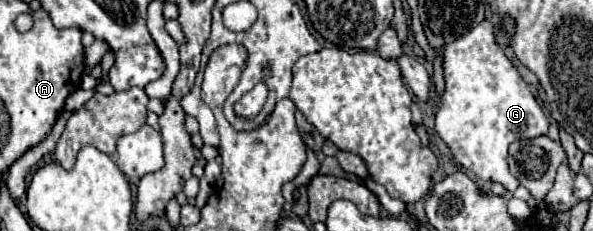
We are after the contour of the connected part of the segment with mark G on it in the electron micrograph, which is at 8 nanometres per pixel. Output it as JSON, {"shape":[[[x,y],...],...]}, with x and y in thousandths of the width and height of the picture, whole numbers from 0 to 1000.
{"shape":[[[825,82],[811,91],[798,134],[777,152],[764,186],[750,195],[747,221],[747,299],[750,299],[750,403],[747,446],[734,506],[734,567],[757,628],[767,697],[784,732],[798,740],[811,784],[841,784],[855,827],[868,827],[875,784],[858,749],[855,723],[855,636],[872,602],[922,584],[926,524],[895,411],[889,359],[879,342],[865,273],[852,247],[845,203],[835,186],[835,117]]]}

